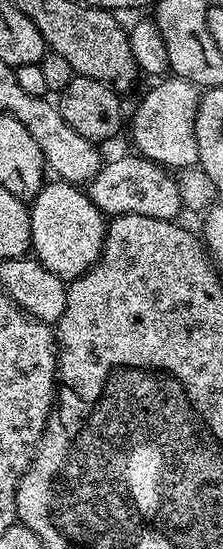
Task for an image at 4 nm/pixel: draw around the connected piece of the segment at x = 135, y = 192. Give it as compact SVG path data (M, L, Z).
M137 154L107 159L90 181L88 195L92 203L110 218L124 214L144 214L148 218L174 220L177 212L184 208L177 179L161 164L145 160Z

